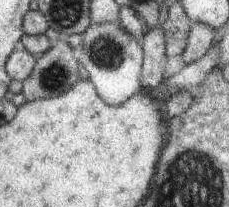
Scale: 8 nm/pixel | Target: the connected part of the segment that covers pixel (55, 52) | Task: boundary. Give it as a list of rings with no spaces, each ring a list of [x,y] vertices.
[[[65,40],[52,42],[47,52],[36,56],[31,74],[23,82],[24,98],[27,102],[33,102],[65,94],[79,81],[78,66]]]

